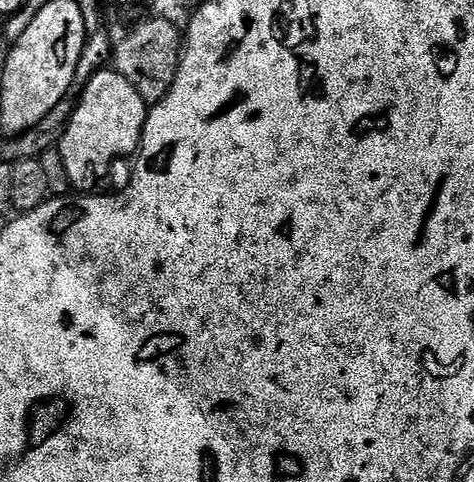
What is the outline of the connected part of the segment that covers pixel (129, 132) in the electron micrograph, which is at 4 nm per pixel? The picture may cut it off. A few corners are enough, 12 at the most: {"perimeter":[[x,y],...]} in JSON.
{"perimeter":[[91,75],[56,141],[75,190],[137,153],[147,112],[132,83]]}

